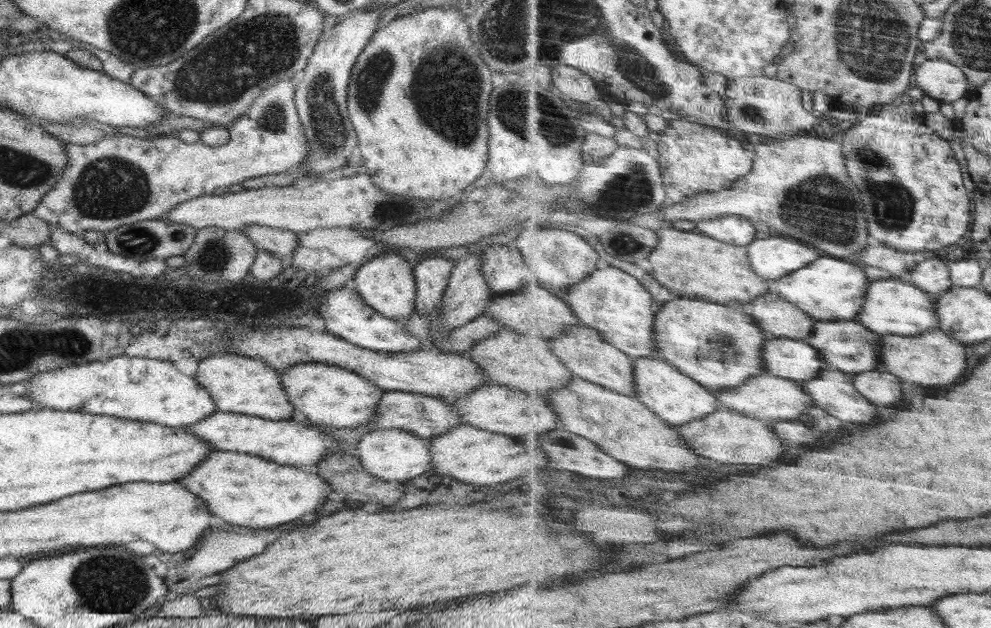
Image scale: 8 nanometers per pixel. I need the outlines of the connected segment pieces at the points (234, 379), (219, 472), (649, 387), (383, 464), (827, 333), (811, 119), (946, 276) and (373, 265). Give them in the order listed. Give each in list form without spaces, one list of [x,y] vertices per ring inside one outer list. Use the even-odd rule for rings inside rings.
[[[233,353],[212,354],[198,363],[195,379],[210,393],[218,411],[266,420],[290,419],[294,414],[295,408],[282,388],[279,371],[261,359]]]
[[[210,452],[193,470],[179,480],[179,484],[199,496],[214,516],[242,528],[266,528],[294,522],[294,518],[316,512],[332,491],[320,475],[240,452]]]
[[[642,357],[636,359],[634,394],[647,404],[658,416],[674,425],[683,425],[695,420],[705,419],[723,408],[716,391],[676,368],[670,361],[662,358]]]
[[[379,428],[364,433],[359,438],[354,456],[360,460],[366,473],[384,481],[408,481],[431,469],[430,439],[418,438],[416,435],[400,428]]]
[[[857,319],[844,321],[818,321],[812,334],[806,338],[814,348],[817,348],[823,359],[832,369],[840,369],[847,373],[865,373],[877,370],[881,363],[881,342],[885,335],[870,330]]]
[[[765,75],[738,77],[733,80],[724,97],[730,111],[730,122],[737,129],[745,131],[754,139],[759,136],[786,136],[800,134],[804,130],[812,132],[812,126],[820,124],[820,120],[804,108],[802,90],[796,84],[784,79]]]
[[[938,258],[928,259],[916,265],[908,274],[901,276],[902,279],[915,284],[918,288],[939,296],[954,288],[950,264]]]
[[[388,253],[375,256],[359,265],[353,276],[351,287],[357,290],[362,300],[378,314],[400,322],[408,319],[415,312],[416,285],[413,268],[401,255]]]

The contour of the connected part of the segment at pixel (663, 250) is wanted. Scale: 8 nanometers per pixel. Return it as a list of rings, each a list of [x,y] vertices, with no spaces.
[[[670,225],[658,231],[661,238],[649,261],[653,275],[682,297],[709,299],[724,304],[747,303],[770,292],[768,278],[754,272],[749,248],[718,240],[700,230],[682,232]]]

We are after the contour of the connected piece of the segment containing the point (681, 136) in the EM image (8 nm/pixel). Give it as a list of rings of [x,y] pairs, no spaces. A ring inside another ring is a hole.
[[[670,116],[670,122],[669,127],[660,133],[658,149],[664,170],[662,182],[669,198],[676,204],[705,192],[731,189],[754,170],[756,155],[744,148],[732,133],[681,116]]]

